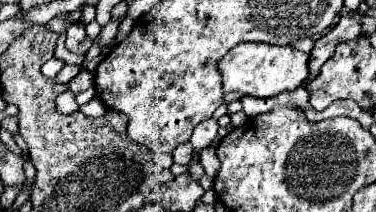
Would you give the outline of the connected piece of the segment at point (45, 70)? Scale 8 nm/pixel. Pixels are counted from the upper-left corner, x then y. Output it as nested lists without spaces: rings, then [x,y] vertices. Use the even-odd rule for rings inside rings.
[[[54,57],[54,59],[50,59],[48,63],[42,65],[42,75],[44,75],[44,77],[56,77],[56,73],[58,73],[64,65],[66,65],[64,61],[60,61],[60,59]]]

